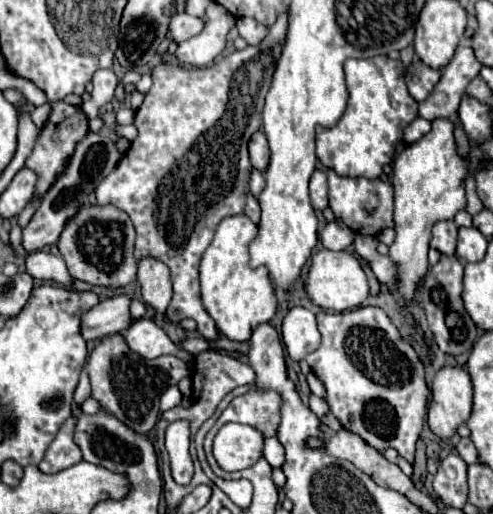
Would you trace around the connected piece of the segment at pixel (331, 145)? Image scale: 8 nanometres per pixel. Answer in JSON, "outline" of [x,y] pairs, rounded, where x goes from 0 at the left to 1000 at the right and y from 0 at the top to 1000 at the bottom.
{"outline":[[[785,107],[700,119],[700,150],[704,150],[704,173],[708,173],[704,212],[696,228],[684,235],[684,243],[667,251],[643,247],[643,305],[659,325],[671,325],[688,340],[704,340],[704,344],[765,348],[777,333],[777,321],[797,313],[801,294],[813,282],[822,247],[846,228],[846,196],[830,185],[817,142],[822,142],[817,123]]]}

